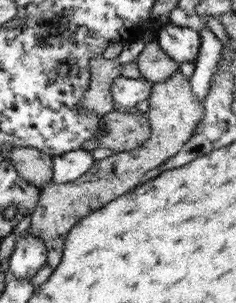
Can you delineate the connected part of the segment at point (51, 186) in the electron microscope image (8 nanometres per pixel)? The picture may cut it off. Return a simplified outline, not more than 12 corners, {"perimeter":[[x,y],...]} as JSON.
{"perimeter":[[179,68],[151,83],[140,146],[40,187],[28,231],[58,264],[77,220],[140,185],[202,120]]}

